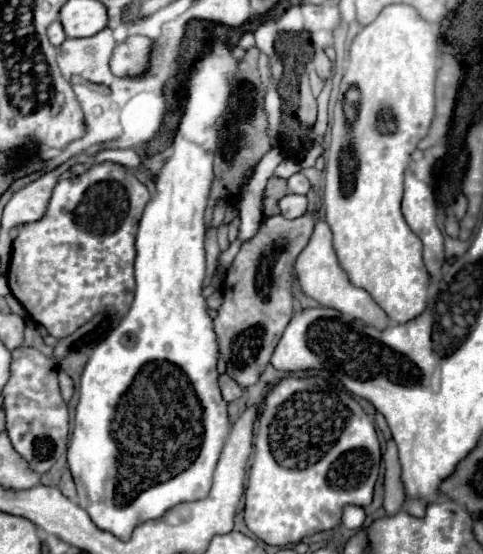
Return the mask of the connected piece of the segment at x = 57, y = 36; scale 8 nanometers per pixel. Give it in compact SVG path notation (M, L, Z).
M54 21L54 23L48 27L48 37L50 37L50 43L52 43L54 47L58 47L58 45L66 39L66 33L64 33L60 21Z

